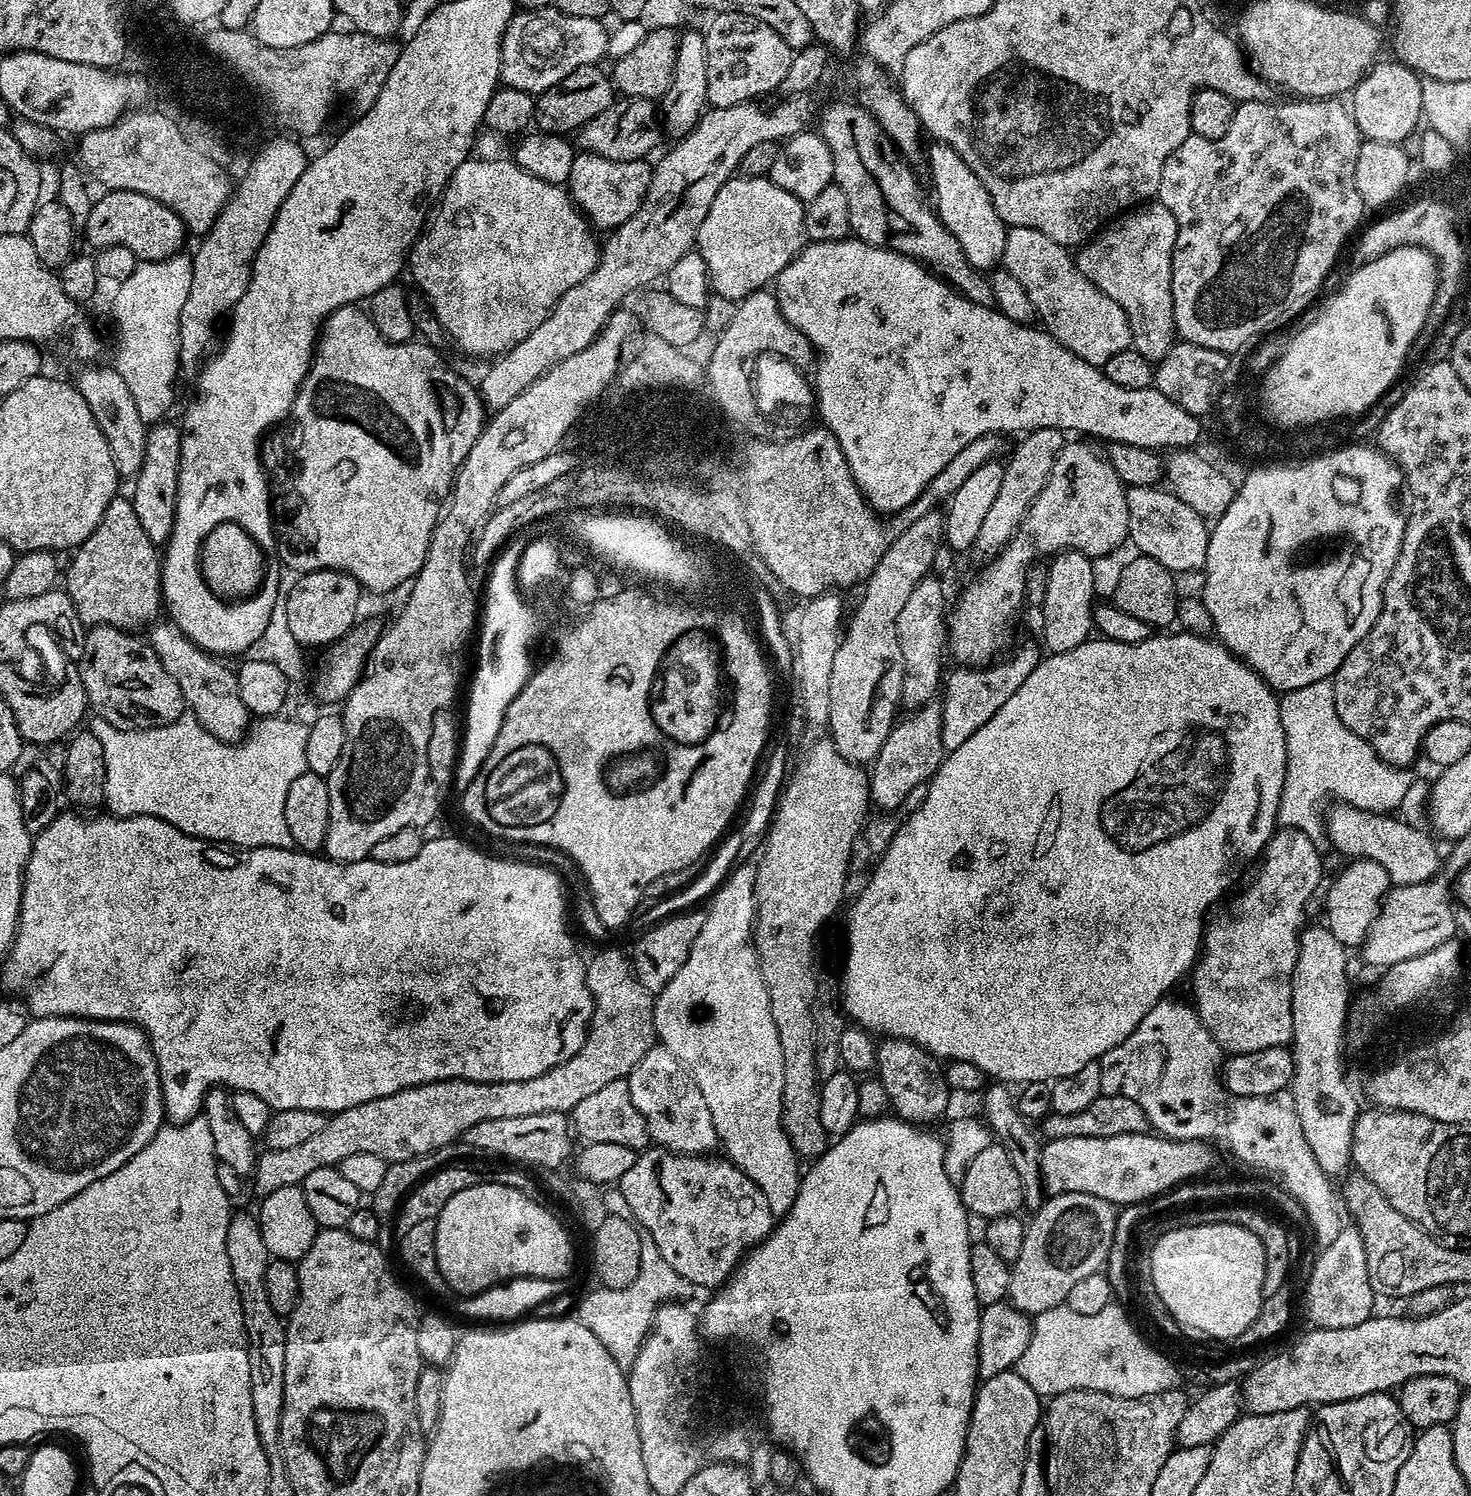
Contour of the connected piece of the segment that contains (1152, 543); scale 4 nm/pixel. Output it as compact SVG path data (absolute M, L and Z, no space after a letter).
M1134 486L1126 491L1128 511L1128 540L1141 556L1154 558L1173 574L1199 573L1206 562L1209 525L1185 502L1180 501L1171 490L1160 486Z

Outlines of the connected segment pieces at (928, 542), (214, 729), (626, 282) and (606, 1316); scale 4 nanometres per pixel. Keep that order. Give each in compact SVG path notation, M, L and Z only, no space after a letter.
M935 510L923 515L918 522L912 523L911 527L903 530L902 534L898 534L892 545L886 550L886 554L882 554L882 558L878 562L878 566L874 566L874 570L868 573L866 583L863 585L864 594L860 598L860 605L856 608L856 613L852 616L852 621L847 621L846 629L843 631L840 645L838 646L837 654L834 656L834 666L830 675L830 708L827 731L830 733L832 744L840 754L847 760L852 760L855 764L861 766L867 765L875 760L876 755L882 750L882 746L886 742L886 738L892 733L894 725L897 723L898 715L896 711L901 711L900 695L902 694L902 682L904 681L904 663L902 662L902 646L898 646L898 614L902 610L902 605L910 598L911 592L914 591L914 586L918 586L924 581L925 576L932 571L932 563L938 548L945 543L944 539L944 517L945 513L940 510Z
M156 622L151 625L152 633L146 636L147 643L152 645L154 654L162 662L166 674L178 682L187 711L214 738L227 744L234 744L244 739L250 727L250 714L238 698L238 684L235 671L224 668L225 661L197 647L192 640L182 634L179 627L171 622Z
M784 98L781 104L772 104L769 108L763 108L763 103L749 102L747 104L735 104L725 108L709 107L700 116L700 121L690 130L690 134L681 136L675 141L676 144L660 161L655 161L652 170L652 181L646 190L646 198L642 206L622 226L611 229L607 233L608 241L603 241L600 250L600 261L594 266L594 270L578 286L566 290L562 298L554 305L552 312L518 346L514 346L509 352L503 353L499 358L493 359L488 368L488 373L478 383L480 399L489 409L499 410L504 408L522 390L526 390L542 374L546 374L558 362L570 358L570 354L578 354L578 350L586 350L590 342L600 335L605 322L611 318L612 313L621 307L620 304L631 292L652 284L656 279L667 277L670 266L682 258L682 254L693 251L698 226L702 226L702 218L706 218L706 210L710 210L710 202L714 202L714 194L722 190L722 186L728 180L733 179L734 173L739 169L742 162L742 154L758 146L758 142L770 142L775 140L783 142L791 136L805 131L809 127L808 119L812 116L812 108L804 98Z
M641 1231L640 1240L642 1242L642 1262L638 1266L638 1278L634 1278L634 1282L630 1282L630 1286L625 1288L596 1286L593 1292L588 1292L581 1298L580 1305L574 1312L575 1319L580 1320L582 1326L586 1326L586 1330L590 1330L590 1334L594 1334L594 1338L598 1338L598 1342L602 1342L602 1346L606 1346L606 1350L610 1350L610 1358L614 1358L614 1362L618 1362L618 1366L625 1370L631 1368L636 1356L640 1353L641 1346L644 1345L644 1340L652 1331L652 1320L655 1319L660 1305L665 1302L679 1301L690 1291L688 1280L682 1278L682 1274L678 1274L678 1270L673 1270L667 1264L666 1258L662 1258L658 1246L654 1246L654 1238L650 1238L648 1232Z

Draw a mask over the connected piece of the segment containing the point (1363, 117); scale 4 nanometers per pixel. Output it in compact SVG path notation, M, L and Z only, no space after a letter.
M1387 59L1373 64L1372 69L1356 83L1350 93L1350 111L1364 140L1403 145L1408 135L1417 131L1422 124L1424 80L1419 72L1399 60Z

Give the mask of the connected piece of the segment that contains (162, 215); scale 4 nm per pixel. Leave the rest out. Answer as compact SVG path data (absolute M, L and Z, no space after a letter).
M114 190L103 194L104 196L101 199L99 197L93 203L84 225L86 236L94 248L102 249L106 245L124 246L133 251L139 261L145 263L165 260L166 257L177 255L183 249L181 247L184 244L184 238L188 236L188 231L182 219L172 209L152 197L135 191Z

